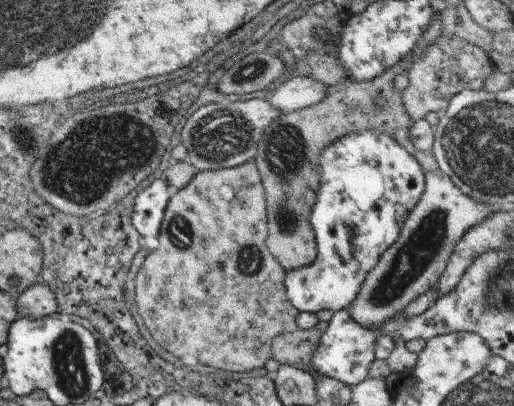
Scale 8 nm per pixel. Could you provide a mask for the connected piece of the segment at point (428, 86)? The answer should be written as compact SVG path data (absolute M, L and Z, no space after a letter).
M440 36L406 72L409 77L408 86L400 92L405 111L414 121L424 119L430 112L444 113L455 94L466 88L477 91L482 86L484 89L484 80L494 69L484 48Z

